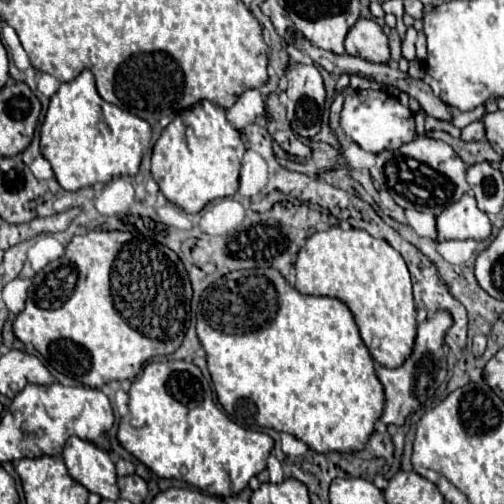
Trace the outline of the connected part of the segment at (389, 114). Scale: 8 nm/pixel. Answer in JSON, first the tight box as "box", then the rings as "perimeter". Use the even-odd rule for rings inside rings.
{"box":[341,90,415,154],"perimeter":[[[353,90],[345,96],[341,110],[341,128],[347,138],[359,144],[363,150],[379,154],[387,148],[399,148],[407,140],[415,138],[415,120],[413,112],[403,106],[395,96],[389,96],[383,90]]]}

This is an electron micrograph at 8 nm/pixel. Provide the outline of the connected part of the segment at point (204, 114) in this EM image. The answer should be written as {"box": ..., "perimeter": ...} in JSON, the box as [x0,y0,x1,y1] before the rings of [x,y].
{"box":[151,100,243,214],"perimeter":[[[203,100],[181,112],[163,130],[153,146],[151,174],[167,200],[183,208],[187,214],[197,214],[207,202],[237,192],[243,154],[243,138],[239,130],[227,122],[225,110]]]}

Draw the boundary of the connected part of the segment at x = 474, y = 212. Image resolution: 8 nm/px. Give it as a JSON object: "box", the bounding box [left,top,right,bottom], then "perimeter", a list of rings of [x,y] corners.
{"box":[437,194,491,242],"perimeter":[[[463,194],[455,204],[437,216],[437,242],[445,240],[477,240],[483,242],[491,234],[491,220],[481,212],[471,194]]]}

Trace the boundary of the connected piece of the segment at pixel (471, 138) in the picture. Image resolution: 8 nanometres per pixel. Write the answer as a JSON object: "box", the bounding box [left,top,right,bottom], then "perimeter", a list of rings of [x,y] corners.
{"box":[461,122,485,142],"perimeter":[[[471,122],[469,126],[465,126],[465,128],[461,130],[461,140],[465,140],[465,142],[477,142],[477,140],[485,140],[483,124],[481,124],[481,122]]]}

